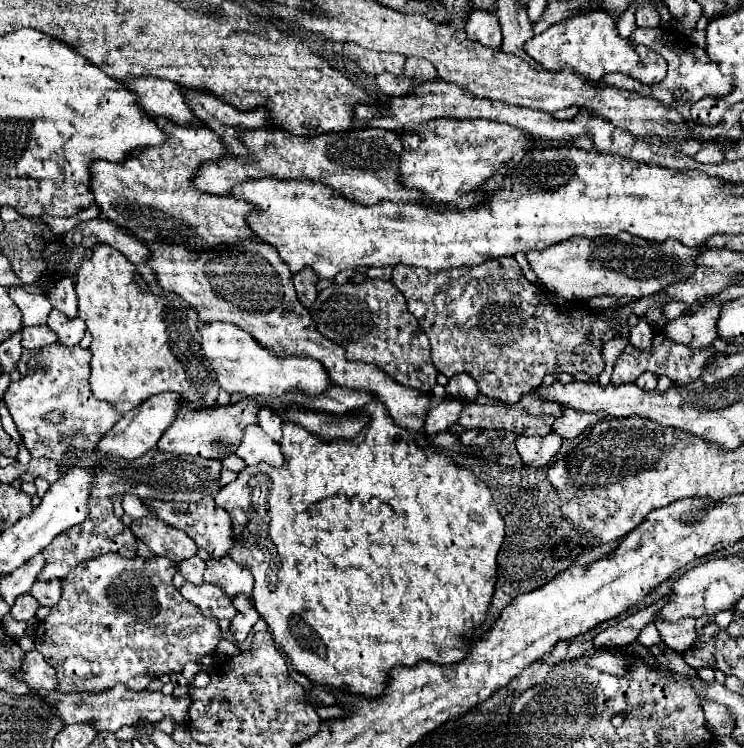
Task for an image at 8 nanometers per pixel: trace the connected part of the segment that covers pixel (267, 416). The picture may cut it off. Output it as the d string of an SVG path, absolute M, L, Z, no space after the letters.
M270 408L268 410L258 410L258 426L274 440L274 442L278 442L280 440L280 436L282 436L282 430L280 430L280 416L276 414L276 412L272 412Z

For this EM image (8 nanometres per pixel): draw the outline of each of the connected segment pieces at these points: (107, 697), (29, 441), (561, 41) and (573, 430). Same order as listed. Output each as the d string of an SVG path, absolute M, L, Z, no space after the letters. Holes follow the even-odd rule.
M116 684L110 690L102 690L102 692L70 692L70 694L62 694L62 692L44 692L40 690L42 698L48 698L48 702L52 702L58 708L60 718L64 718L66 724L74 724L74 722L94 722L98 730L110 730L116 732L120 726L124 724L138 724L138 722L160 722L164 718L172 718L174 724L186 724L190 722L190 706L192 706L192 698L190 696L182 696L182 698L174 698L174 696L164 696L162 692L148 692L148 690L128 690L126 686Z
M54 342L40 348L36 356L30 356L26 376L10 382L4 402L14 418L14 424L18 426L22 440L26 442L28 452L34 458L44 456L60 464L66 460L68 448L90 452L96 448L96 442L104 436L104 432L108 432L122 418L122 414L108 402L100 402L92 396L90 360L92 352L88 348ZM50 412L62 412L64 420L60 424L48 424L44 416Z
M588 12L580 16L572 16L558 24L552 24L546 32L532 36L524 44L528 56L540 62L546 70L560 70L564 66L576 70L590 82L602 80L610 72L622 72L632 76L642 84L662 82L666 76L666 62L654 50L646 46L634 46L630 40L620 38L616 32L614 20L606 12Z
M564 408L562 416L554 422L554 432L562 438L576 438L584 428L602 422L606 414L602 412L580 412L574 408Z

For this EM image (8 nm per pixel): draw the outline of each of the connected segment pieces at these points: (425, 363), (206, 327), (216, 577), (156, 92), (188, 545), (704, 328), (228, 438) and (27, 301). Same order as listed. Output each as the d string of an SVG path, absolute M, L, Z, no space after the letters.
M366 280L364 284L342 284L324 288L310 308L318 330L332 342L344 346L348 360L360 360L380 366L386 374L404 386L432 392L438 370L430 358L430 344L418 321L408 312L404 296L384 280Z
M226 322L200 324L200 346L204 360L214 368L220 388L228 394L242 392L246 396L280 396L290 390L302 390L304 394L318 396L328 386L324 366L308 356L276 356L270 350L264 350L250 334L244 334L238 326Z
M220 558L220 560L206 560L206 572L204 580L222 588L226 596L234 598L238 594L244 594L246 598L252 596L252 574L248 568L238 566L232 558Z
M136 78L124 82L124 86L142 96L142 106L144 110L150 110L150 114L170 118L170 122L184 128L202 128L200 118L196 118L192 108L186 104L186 94L180 90L180 84L160 78Z
M144 516L142 520L132 522L130 530L152 550L152 554L170 558L176 564L192 558L198 550L196 542L186 532L168 526L156 516Z
M716 304L702 306L692 316L680 316L676 320L670 320L664 326L662 336L668 340L686 344L690 348L708 348L712 340L718 338L716 334L718 312L720 312L720 306Z
M240 400L238 404L218 406L212 412L186 412L182 418L178 418L168 432L162 434L158 440L158 452L170 452L170 454L186 454L186 456L202 456L202 458L216 458L222 460L228 454L236 452L240 438L244 434L244 426L256 424L256 410L266 404L260 404L256 400Z
M10 286L8 294L14 300L14 304L20 308L24 326L46 324L46 318L52 310L52 304L48 302L48 298L44 294L32 294L32 292L24 290L22 286Z

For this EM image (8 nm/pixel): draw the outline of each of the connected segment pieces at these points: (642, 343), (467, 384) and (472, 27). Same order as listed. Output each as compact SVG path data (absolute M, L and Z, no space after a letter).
M641 316L640 321L630 329L629 343L639 349L650 349L654 337L654 330L646 321L645 316Z
M468 374L452 376L446 384L446 392L450 396L458 396L458 398L468 400L468 402L474 402L478 398L478 386L476 386L474 378L468 376Z
M472 10L464 30L470 40L476 40L484 46L498 48L502 44L502 32L500 32L498 18L486 10Z

